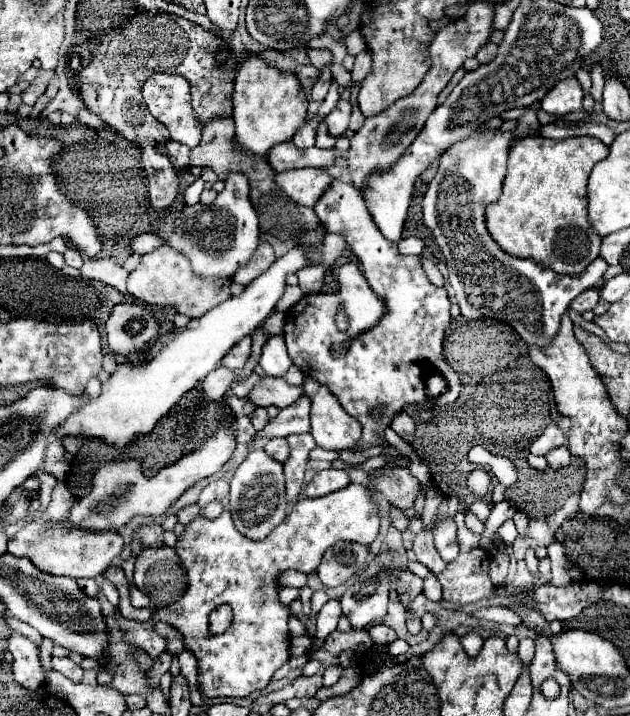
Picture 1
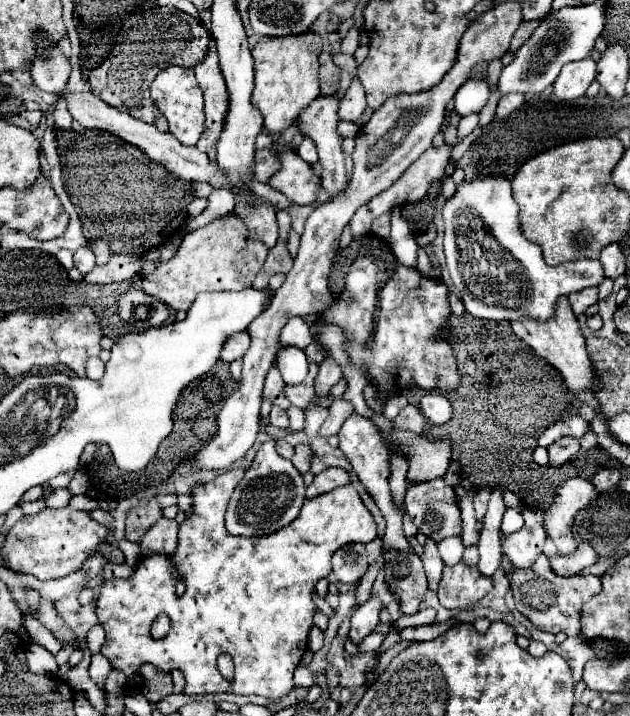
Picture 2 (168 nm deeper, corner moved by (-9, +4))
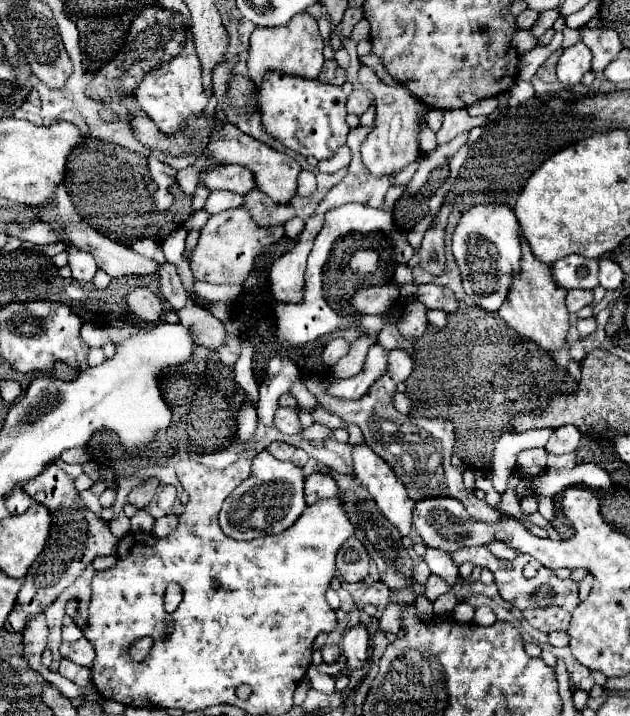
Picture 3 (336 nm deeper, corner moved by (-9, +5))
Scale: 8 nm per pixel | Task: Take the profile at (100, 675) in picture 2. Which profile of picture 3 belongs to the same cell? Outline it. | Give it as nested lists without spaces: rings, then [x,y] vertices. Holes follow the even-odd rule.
[[[80,638],[80,640],[72,642],[72,644],[62,642],[62,646],[60,646],[60,654],[62,654],[62,656],[68,656],[70,660],[74,660],[76,664],[86,666],[86,668],[92,666],[94,656],[96,656],[96,654],[94,654],[94,648],[88,644],[86,638]]]

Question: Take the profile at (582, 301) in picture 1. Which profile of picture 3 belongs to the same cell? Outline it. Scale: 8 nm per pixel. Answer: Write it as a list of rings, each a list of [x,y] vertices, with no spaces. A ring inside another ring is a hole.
[[[568,290],[568,296],[566,296],[566,306],[568,306],[568,312],[578,312],[580,308],[584,306],[590,306],[592,304],[592,290]]]

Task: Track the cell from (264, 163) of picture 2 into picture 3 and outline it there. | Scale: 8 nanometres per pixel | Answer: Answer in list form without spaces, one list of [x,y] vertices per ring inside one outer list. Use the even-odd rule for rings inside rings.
[[[230,164],[226,168],[208,168],[200,174],[200,182],[210,190],[232,190],[244,194],[256,186],[254,172],[240,164]]]

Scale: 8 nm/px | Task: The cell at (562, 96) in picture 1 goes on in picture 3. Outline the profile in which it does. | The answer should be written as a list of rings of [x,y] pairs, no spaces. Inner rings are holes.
[[[578,42],[576,46],[566,48],[556,64],[558,80],[568,88],[580,84],[582,76],[590,70],[590,62],[592,62],[592,52],[590,48],[586,48],[586,44]]]

